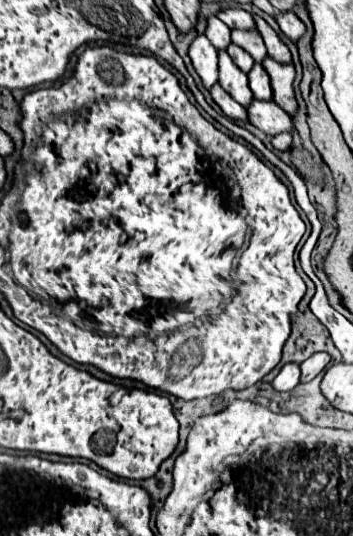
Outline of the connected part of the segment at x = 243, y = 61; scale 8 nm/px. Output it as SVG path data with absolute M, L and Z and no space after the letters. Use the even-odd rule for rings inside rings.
M231 44L231 46L227 48L227 52L229 52L229 56L233 58L233 62L235 62L243 72L249 72L251 66L255 64L255 60L251 58L251 54L243 52L243 50L241 50L239 46L235 46L235 44Z

